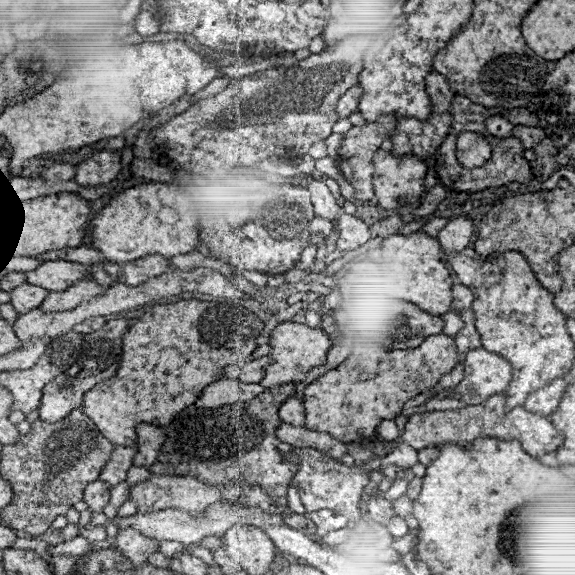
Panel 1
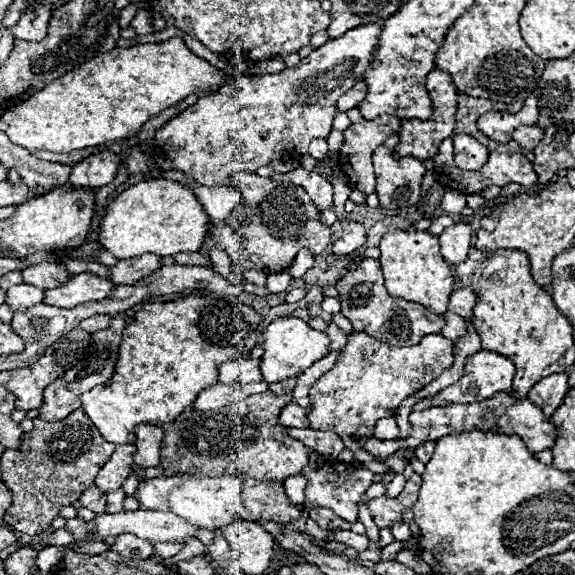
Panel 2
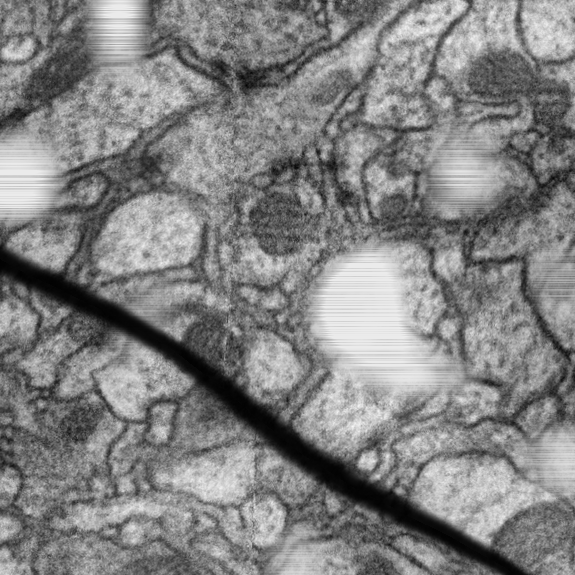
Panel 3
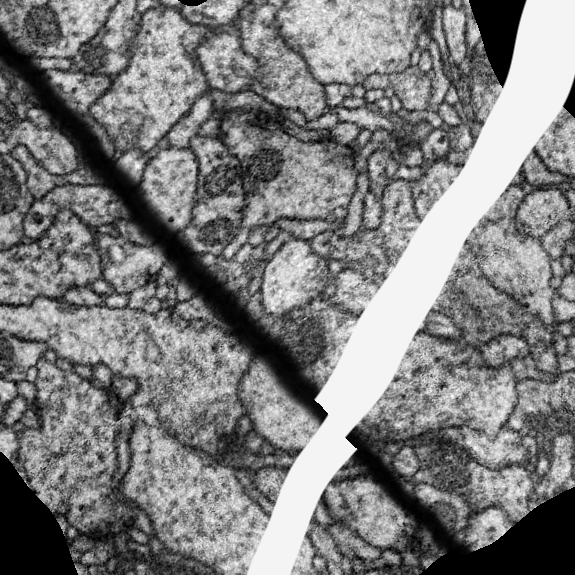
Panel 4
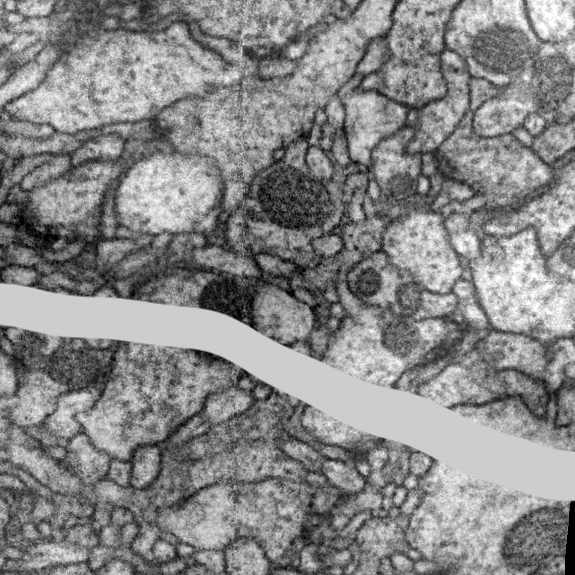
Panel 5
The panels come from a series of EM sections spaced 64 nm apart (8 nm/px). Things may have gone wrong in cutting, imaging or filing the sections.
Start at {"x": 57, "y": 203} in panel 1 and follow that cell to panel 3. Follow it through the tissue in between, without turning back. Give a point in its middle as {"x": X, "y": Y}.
{"x": 41, "y": 250}

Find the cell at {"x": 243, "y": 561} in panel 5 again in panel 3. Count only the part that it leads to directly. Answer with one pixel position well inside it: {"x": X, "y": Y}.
{"x": 264, "y": 519}

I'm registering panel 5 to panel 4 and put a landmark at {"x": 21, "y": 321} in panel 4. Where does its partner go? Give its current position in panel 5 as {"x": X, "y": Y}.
{"x": 381, "y": 2}

